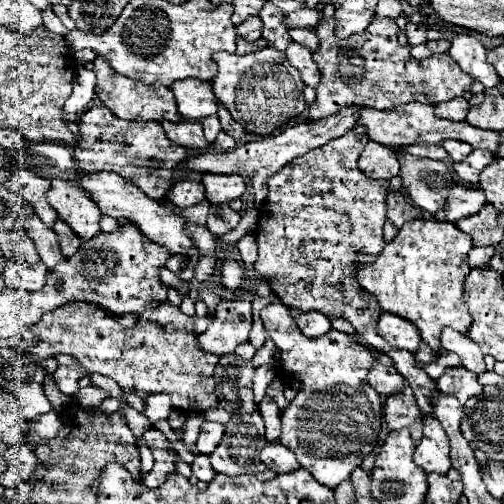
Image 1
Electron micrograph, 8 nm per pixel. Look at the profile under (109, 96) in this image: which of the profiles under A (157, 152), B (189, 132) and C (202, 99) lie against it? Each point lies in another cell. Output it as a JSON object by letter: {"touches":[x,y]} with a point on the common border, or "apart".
{"A":{"touches":[124,118]},"B":{"touches":[170,120]},"C":{"touches":[175,104]}}

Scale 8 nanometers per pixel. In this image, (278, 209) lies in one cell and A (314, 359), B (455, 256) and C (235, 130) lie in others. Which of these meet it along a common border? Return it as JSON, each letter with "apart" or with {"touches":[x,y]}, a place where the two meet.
{"A":{"touches":[366,346]},"B":{"touches":[357,275]},"C":"apart"}

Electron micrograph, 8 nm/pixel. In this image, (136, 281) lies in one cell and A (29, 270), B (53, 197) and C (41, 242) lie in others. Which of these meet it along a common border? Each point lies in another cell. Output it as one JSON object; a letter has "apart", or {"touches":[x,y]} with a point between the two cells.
{"A":{"touches":[45,281]},"B":{"touches":[92,236]},"C":{"touches":[56,265]}}

